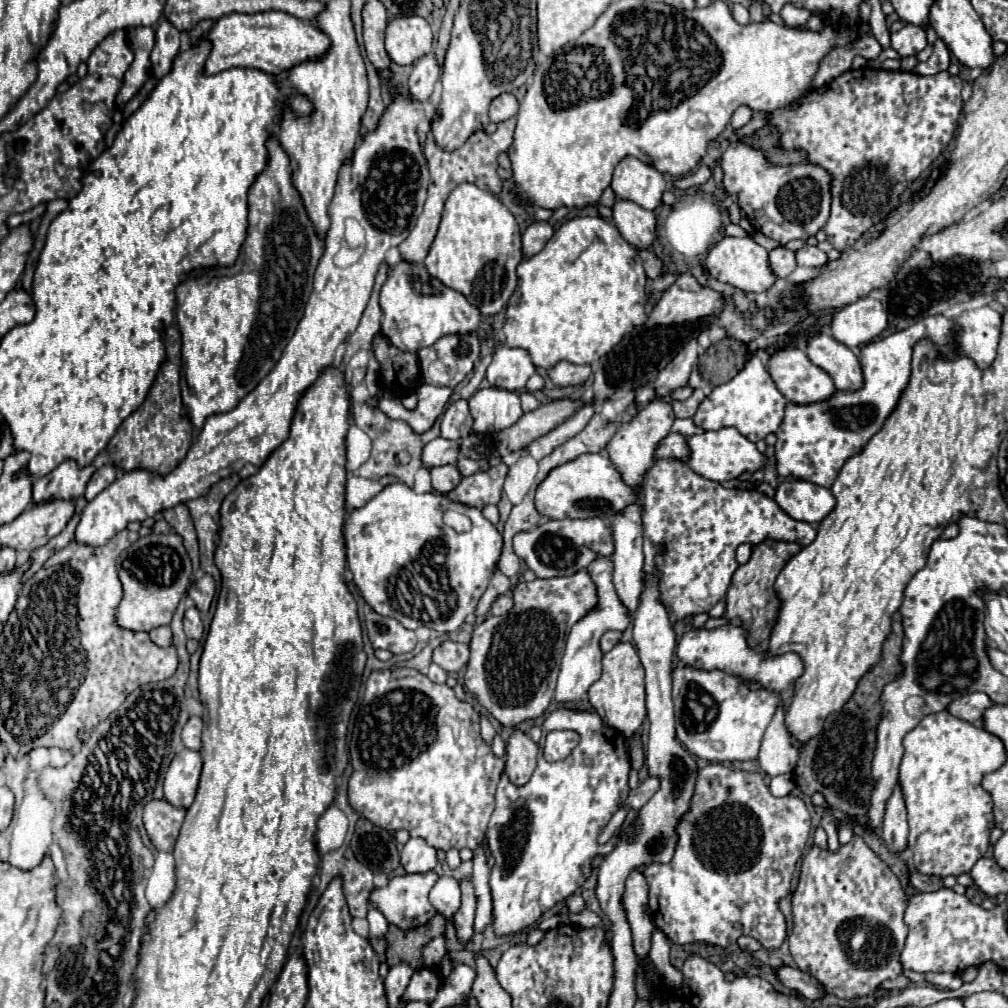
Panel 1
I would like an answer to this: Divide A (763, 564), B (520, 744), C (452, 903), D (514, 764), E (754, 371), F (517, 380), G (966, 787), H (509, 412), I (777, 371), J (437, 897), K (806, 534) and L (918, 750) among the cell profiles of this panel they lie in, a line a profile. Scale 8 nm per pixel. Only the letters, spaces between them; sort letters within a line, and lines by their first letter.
A
B D
C J
E
F
G L
H
I
K

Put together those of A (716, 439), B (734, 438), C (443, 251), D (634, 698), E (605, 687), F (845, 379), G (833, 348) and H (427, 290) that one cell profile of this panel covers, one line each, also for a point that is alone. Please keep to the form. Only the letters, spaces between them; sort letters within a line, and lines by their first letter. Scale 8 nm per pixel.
A B
C
D E
F G
H

